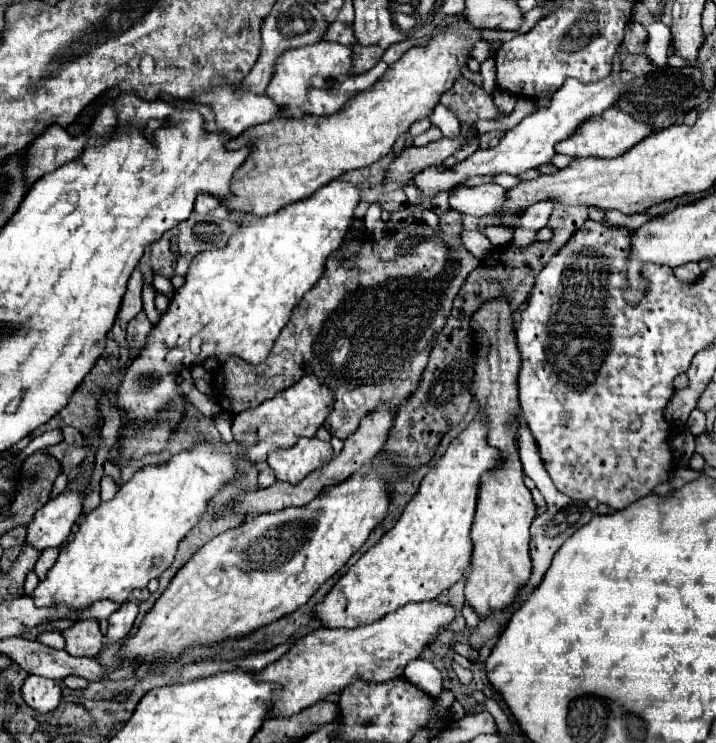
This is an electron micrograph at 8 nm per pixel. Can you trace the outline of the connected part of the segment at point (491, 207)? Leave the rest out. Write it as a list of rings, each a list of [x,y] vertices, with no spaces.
[[[485,183],[479,187],[457,185],[449,195],[451,209],[475,217],[499,215],[499,205],[503,205],[503,201],[507,201],[507,191],[495,183]]]

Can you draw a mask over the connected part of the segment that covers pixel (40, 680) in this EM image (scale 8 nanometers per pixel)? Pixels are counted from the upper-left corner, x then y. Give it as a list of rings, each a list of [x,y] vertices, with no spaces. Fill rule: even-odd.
[[[29,675],[21,685],[21,697],[31,709],[39,713],[49,713],[61,701],[61,687],[53,679]]]

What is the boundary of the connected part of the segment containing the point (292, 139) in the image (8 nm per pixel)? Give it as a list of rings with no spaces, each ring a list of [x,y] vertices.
[[[457,15],[457,19],[459,23],[453,25],[449,31],[435,33],[429,45],[413,47],[405,51],[393,65],[389,65],[385,75],[371,89],[365,89],[355,97],[351,97],[351,101],[347,101],[347,105],[343,105],[339,111],[331,115],[321,115],[321,117],[311,115],[303,119],[287,119],[279,115],[227,141],[225,147],[229,151],[249,147],[249,157],[231,179],[231,193],[225,199],[225,209],[229,213],[237,211],[237,213],[253,213],[257,217],[265,217],[265,215],[277,213],[283,205],[299,201],[301,197],[309,197],[311,193],[315,193],[315,189],[331,183],[345,171],[367,167],[379,161],[381,157],[385,157],[391,151],[397,137],[409,131],[411,123],[427,117],[433,111],[433,107],[439,103],[439,97],[455,83],[455,77],[461,75],[461,67],[469,59],[471,45],[481,39],[481,33],[483,33],[481,29],[471,27],[461,15]]]

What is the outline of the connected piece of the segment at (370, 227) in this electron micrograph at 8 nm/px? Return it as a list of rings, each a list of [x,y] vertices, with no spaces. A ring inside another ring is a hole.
[[[373,203],[369,209],[367,209],[367,215],[363,219],[367,231],[373,235],[373,237],[381,237],[385,233],[385,227],[383,227],[383,221],[381,221],[381,215],[379,215],[381,207],[377,203]]]

